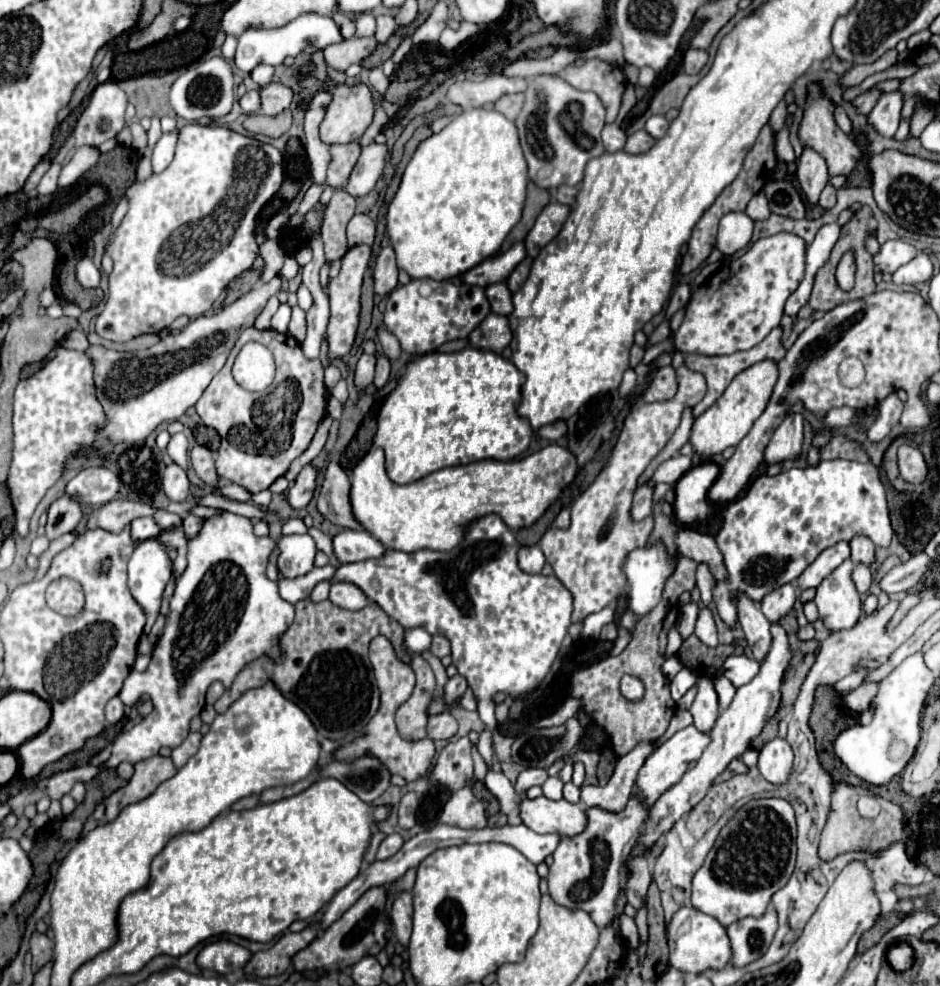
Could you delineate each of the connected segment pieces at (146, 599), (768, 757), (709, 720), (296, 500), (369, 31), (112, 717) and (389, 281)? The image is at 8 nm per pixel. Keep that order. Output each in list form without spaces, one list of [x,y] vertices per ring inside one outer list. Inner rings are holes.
[[[158,539],[140,541],[128,563],[128,587],[148,615],[146,633],[160,613],[162,593],[170,581],[170,565],[168,551]]]
[[[776,737],[760,749],[758,769],[764,775],[764,779],[768,779],[774,785],[780,785],[786,781],[786,777],[790,773],[792,759],[794,759],[794,755],[792,755],[790,745],[784,739]]]
[[[706,677],[698,679],[698,693],[690,707],[690,713],[694,717],[696,729],[702,733],[710,733],[710,729],[714,727],[714,721],[720,715],[718,695],[716,695],[712,679],[706,679]]]
[[[312,465],[302,467],[302,471],[298,473],[296,483],[286,493],[286,499],[292,507],[302,509],[310,503],[310,499],[314,495],[314,489],[316,489],[316,477],[318,477],[318,471]]]
[[[360,13],[352,21],[356,25],[354,37],[372,37],[376,33],[376,17],[372,13]]]
[[[120,697],[110,699],[108,705],[106,705],[106,721],[110,725],[116,725],[122,717],[124,717],[124,703],[120,701]]]
[[[392,245],[384,247],[376,259],[374,267],[374,287],[380,297],[386,297],[398,285],[398,265],[396,265],[396,251]]]

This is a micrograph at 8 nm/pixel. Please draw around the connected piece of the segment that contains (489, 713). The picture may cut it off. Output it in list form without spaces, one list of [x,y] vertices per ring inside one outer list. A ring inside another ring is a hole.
[[[486,515],[486,517],[482,517],[482,519],[478,519],[478,521],[474,521],[474,523],[470,523],[468,525],[468,529],[466,529],[466,537],[464,537],[464,541],[458,545],[458,547],[454,547],[452,551],[432,551],[432,549],[420,549],[420,551],[416,551],[414,555],[410,555],[410,553],[404,553],[404,551],[396,551],[396,549],[388,549],[382,557],[378,557],[378,559],[366,559],[366,561],[358,561],[358,563],[342,563],[340,567],[336,567],[336,573],[334,573],[334,579],[332,581],[350,581],[350,583],[354,583],[356,587],[360,587],[364,593],[366,593],[366,597],[372,601],[372,603],[376,603],[388,617],[392,617],[392,619],[396,619],[404,629],[414,629],[414,627],[424,627],[430,635],[444,635],[450,643],[452,643],[452,663],[456,665],[456,669],[458,669],[458,673],[460,675],[464,675],[466,679],[468,679],[468,685],[470,685],[470,689],[474,691],[474,695],[476,695],[476,699],[478,699],[478,713],[480,713],[480,719],[482,719],[482,723],[484,723],[484,731],[480,733],[480,739],[478,739],[478,751],[480,751],[480,755],[484,757],[484,761],[488,763],[488,767],[490,767],[490,763],[492,763],[492,731],[494,731],[494,727],[496,727],[496,719],[494,719],[494,703],[492,703],[492,695],[494,693],[498,693],[498,691],[508,691],[510,693],[510,697],[516,697],[518,693],[524,693],[524,691],[530,691],[530,689],[534,689],[544,677],[546,677],[546,673],[550,671],[550,667],[552,667],[552,663],[554,663],[554,659],[556,659],[556,655],[558,655],[558,649],[560,649],[560,643],[562,643],[562,639],[566,637],[566,633],[568,633],[568,625],[570,625],[570,613],[572,613],[572,597],[570,597],[570,591],[552,575],[552,577],[544,577],[544,575],[528,575],[528,573],[522,573],[520,569],[518,569],[518,563],[516,563],[516,549],[520,549],[520,545],[518,545],[518,541],[516,541],[516,535],[514,535],[514,531],[512,529],[508,529],[504,523],[502,523],[502,519],[498,517],[498,515]]]

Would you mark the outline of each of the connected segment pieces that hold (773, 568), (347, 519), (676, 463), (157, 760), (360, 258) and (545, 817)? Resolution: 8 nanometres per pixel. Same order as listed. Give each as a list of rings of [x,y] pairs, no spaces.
[[[846,459],[820,461],[816,467],[804,467],[804,469],[792,467],[774,477],[762,475],[752,483],[748,493],[736,499],[734,503],[730,503],[722,515],[724,515],[724,525],[722,531],[716,535],[716,543],[724,557],[728,579],[716,581],[712,593],[714,593],[714,605],[718,609],[718,615],[724,621],[724,625],[730,629],[736,627],[738,623],[736,597],[740,593],[752,599],[754,603],[760,603],[774,589],[786,583],[794,583],[802,575],[802,571],[810,563],[814,563],[814,559],[826,547],[838,541],[850,541],[852,537],[858,535],[872,539],[872,543],[878,547],[888,547],[894,535],[888,501],[886,501],[886,489],[880,481],[878,469],[872,463],[846,461]]]
[[[330,461],[324,483],[320,489],[318,497],[318,511],[332,523],[346,527],[346,529],[356,529],[360,531],[362,525],[356,521],[352,513],[352,503],[350,503],[350,479],[344,473],[344,469],[336,463]]]
[[[674,455],[668,461],[664,461],[652,475],[652,481],[648,483],[650,487],[658,485],[658,483],[676,483],[688,469],[692,467],[692,459],[684,457],[684,455]]]
[[[154,755],[150,759],[144,759],[144,761],[136,763],[134,769],[136,771],[134,771],[132,779],[128,781],[128,785],[114,791],[106,799],[106,821],[108,823],[112,823],[124,807],[150,797],[158,789],[160,783],[164,783],[166,779],[170,779],[176,773],[172,759],[162,757],[162,755]]]
[[[356,245],[346,251],[342,257],[342,269],[340,273],[330,279],[328,283],[328,297],[330,297],[330,323],[326,329],[326,339],[330,347],[330,357],[344,357],[350,353],[354,337],[356,337],[356,327],[358,327],[358,313],[360,313],[360,287],[362,287],[362,277],[370,261],[370,247],[368,245]]]
[[[544,795],[536,799],[524,797],[520,803],[520,819],[536,833],[576,835],[586,827],[586,815],[580,805],[568,803],[566,799],[552,801]]]

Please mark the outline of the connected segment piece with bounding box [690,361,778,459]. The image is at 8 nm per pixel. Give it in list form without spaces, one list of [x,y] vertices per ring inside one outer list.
[[[760,361],[736,375],[728,389],[722,393],[722,397],[694,421],[690,435],[690,445],[694,453],[704,459],[710,459],[712,455],[722,453],[726,447],[736,447],[766,409],[776,379],[778,367],[774,365],[774,361]]]

